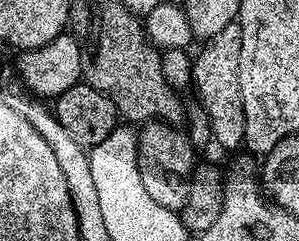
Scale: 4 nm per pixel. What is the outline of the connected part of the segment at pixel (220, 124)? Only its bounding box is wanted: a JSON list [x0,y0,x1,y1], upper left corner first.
[192,21,245,151]

